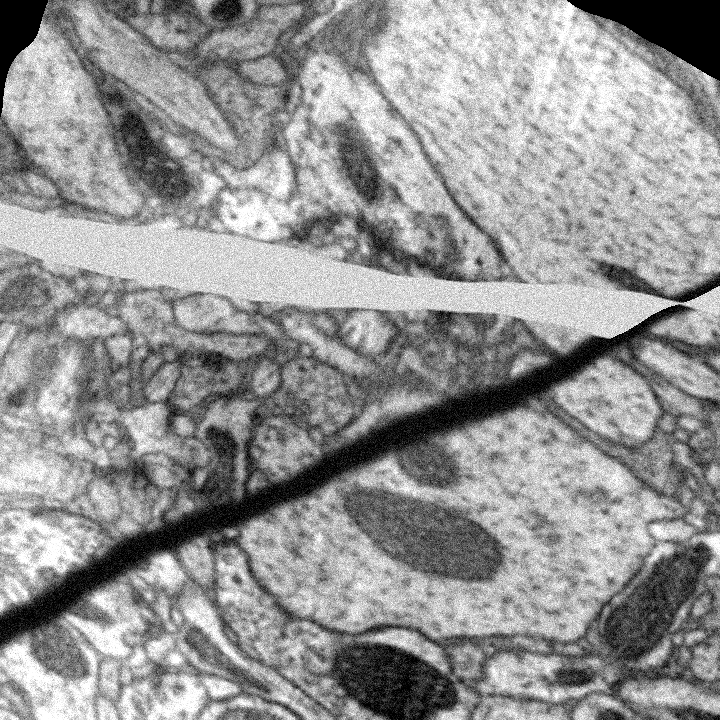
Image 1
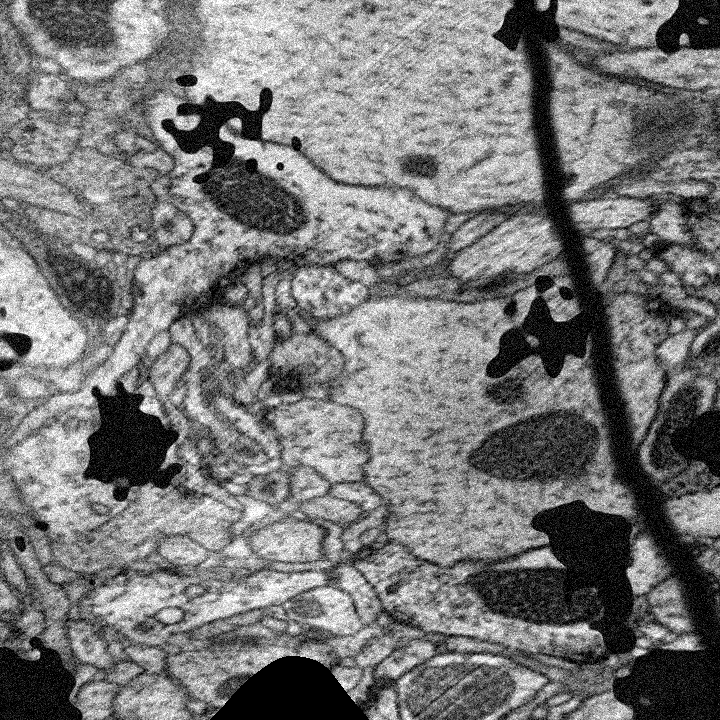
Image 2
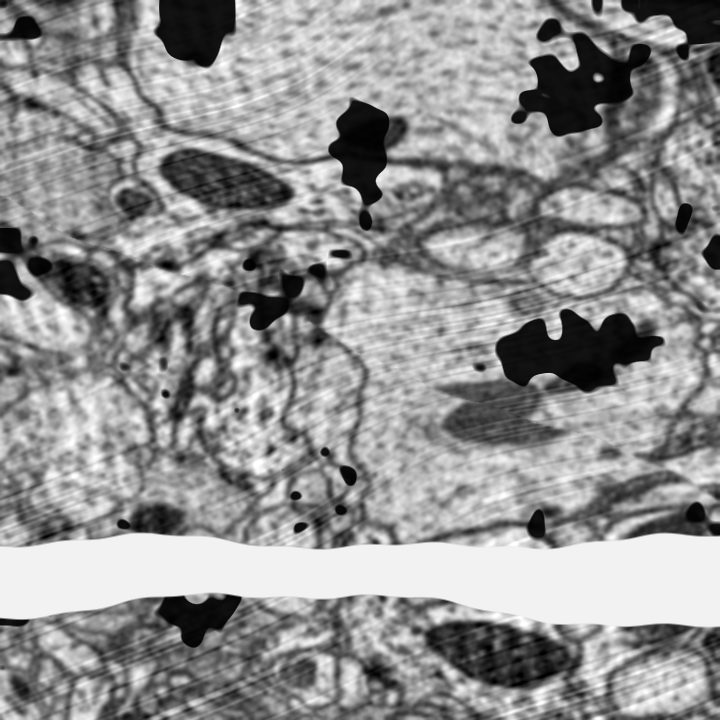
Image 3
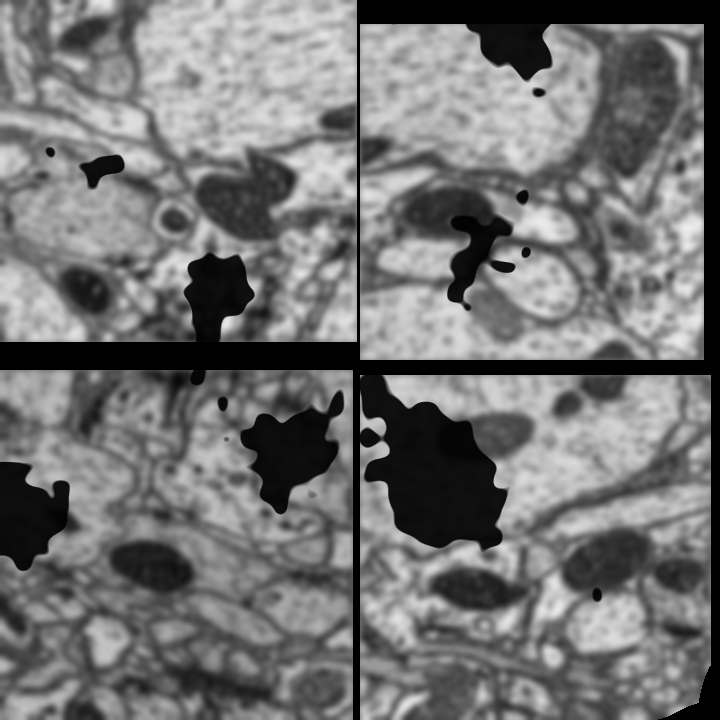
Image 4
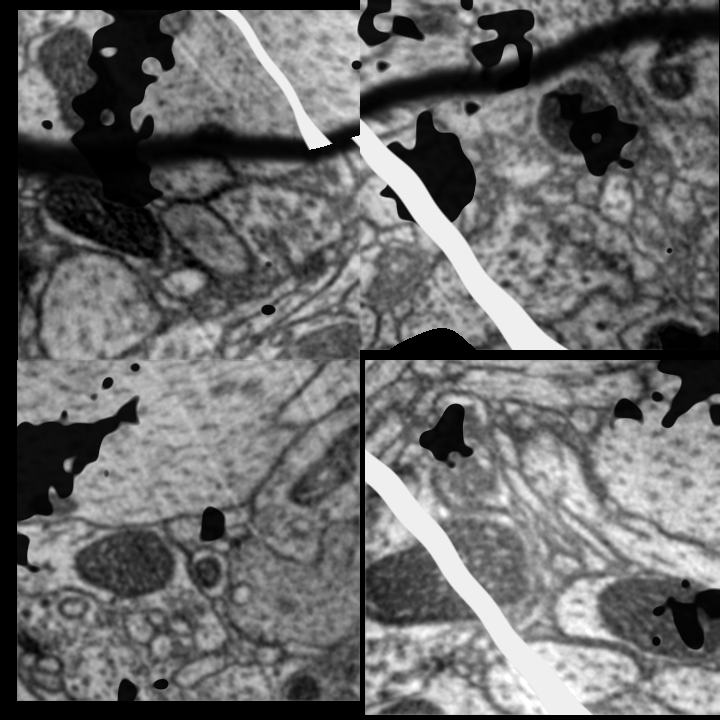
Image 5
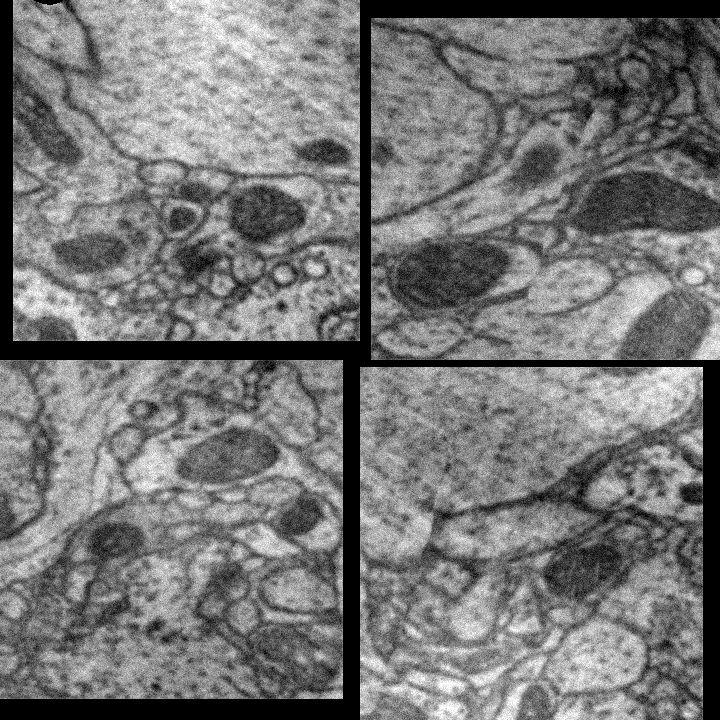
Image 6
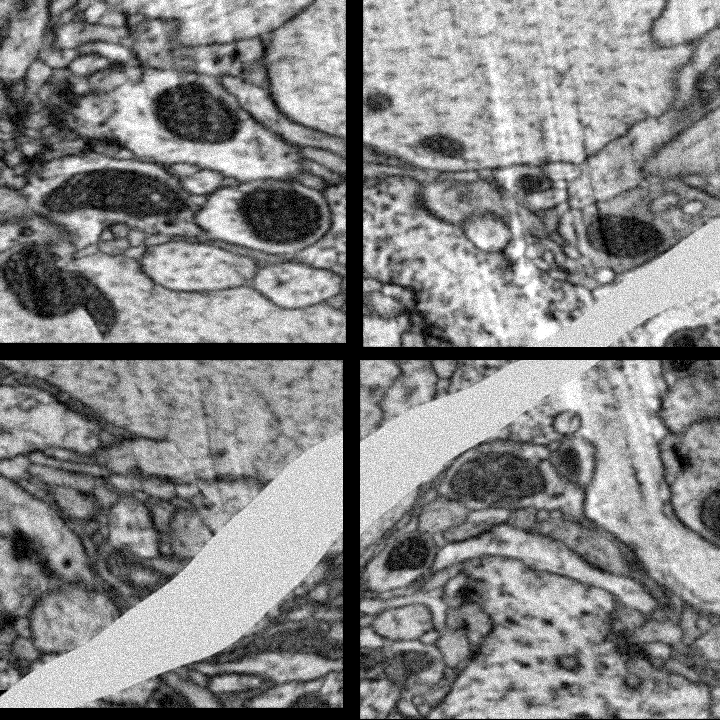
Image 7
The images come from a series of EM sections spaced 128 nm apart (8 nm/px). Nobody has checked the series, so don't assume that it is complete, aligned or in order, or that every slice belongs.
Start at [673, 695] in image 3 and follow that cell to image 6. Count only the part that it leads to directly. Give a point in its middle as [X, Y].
[592, 657]

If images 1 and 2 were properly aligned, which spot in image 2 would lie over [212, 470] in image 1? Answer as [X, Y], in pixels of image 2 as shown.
[258, 477]

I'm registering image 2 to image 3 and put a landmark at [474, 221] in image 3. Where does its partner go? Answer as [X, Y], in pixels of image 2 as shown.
[487, 240]

